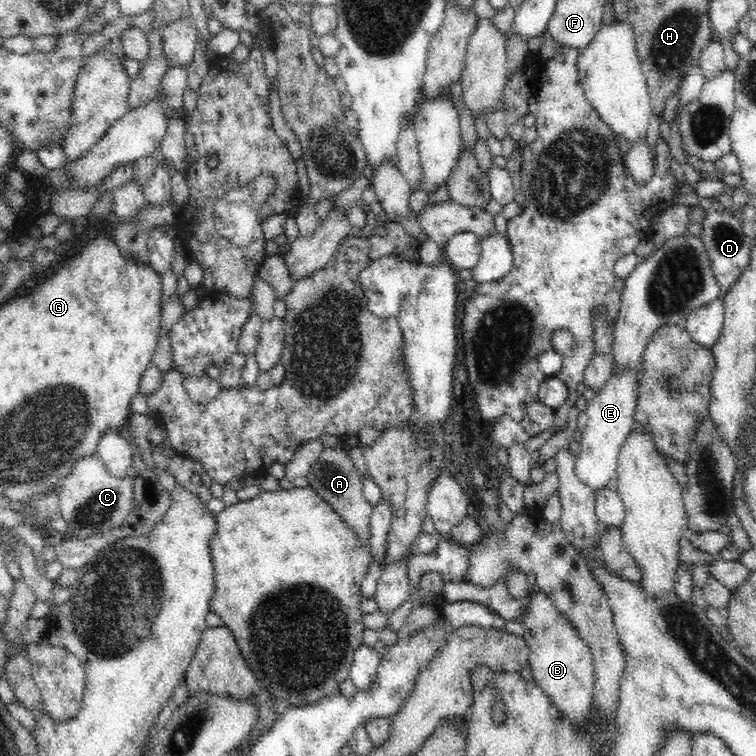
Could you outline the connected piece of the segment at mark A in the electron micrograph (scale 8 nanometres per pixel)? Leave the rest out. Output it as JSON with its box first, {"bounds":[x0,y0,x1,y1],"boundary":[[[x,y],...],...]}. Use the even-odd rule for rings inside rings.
{"bounds":[307,444,373,546],"boundary":[[[341,444],[334,448],[326,448],[308,472],[307,480],[309,486],[332,507],[334,512],[340,515],[348,528],[354,530],[357,540],[367,546],[370,540],[370,518],[373,507],[362,495],[363,485],[360,474],[356,471],[347,451],[348,449]]]}

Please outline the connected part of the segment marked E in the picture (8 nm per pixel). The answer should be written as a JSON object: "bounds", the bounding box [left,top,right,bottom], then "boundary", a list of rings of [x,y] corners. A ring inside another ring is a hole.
{"bounds":[576,369,640,488],"boundary":[[[639,369],[623,371],[620,375],[612,370],[609,382],[598,392],[596,397],[588,401],[585,413],[588,416],[587,426],[582,430],[579,441],[580,452],[576,454],[576,476],[589,488],[606,487],[609,480],[616,477],[619,451],[633,431],[634,411],[638,404],[638,388],[640,388]]]}

